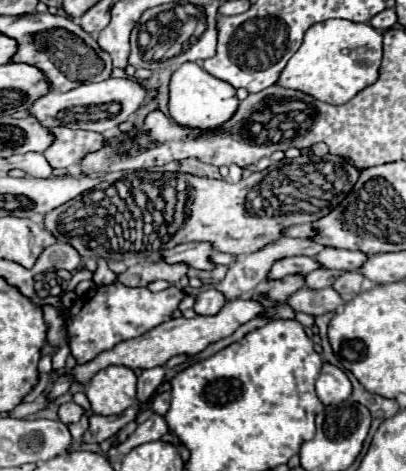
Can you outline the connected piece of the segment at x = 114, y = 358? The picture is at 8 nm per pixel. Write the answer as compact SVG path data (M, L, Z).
M234 299L230 303L226 303L216 315L212 317L202 317L202 315L196 315L192 319L186 319L186 317L180 317L180 319L170 319L170 321L164 321L160 323L158 327L150 329L148 333L136 337L136 339L130 339L130 341L122 341L118 343L114 349L110 351L104 351L100 353L96 359L84 363L84 365L76 365L70 373L74 375L76 381L80 383L88 383L100 369L106 369L110 365L126 365L130 369L150 369L150 367L158 367L158 365L164 365L170 357L174 355L196 355L200 353L202 349L206 349L210 343L216 343L228 335L232 335L240 325L248 323L250 319L258 317L260 313L264 311L264 305L260 301L254 301L254 299Z

